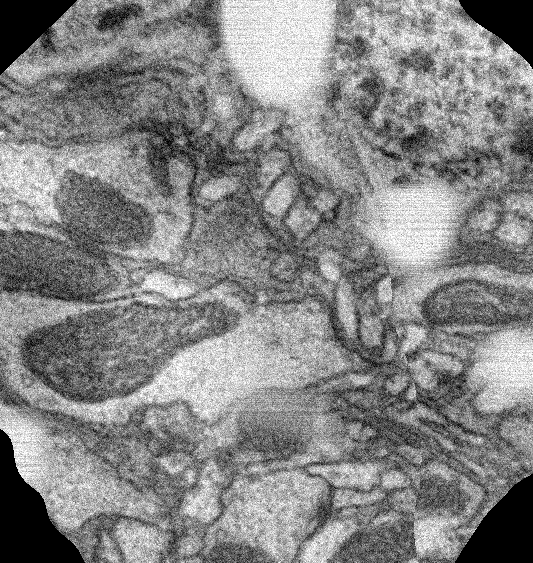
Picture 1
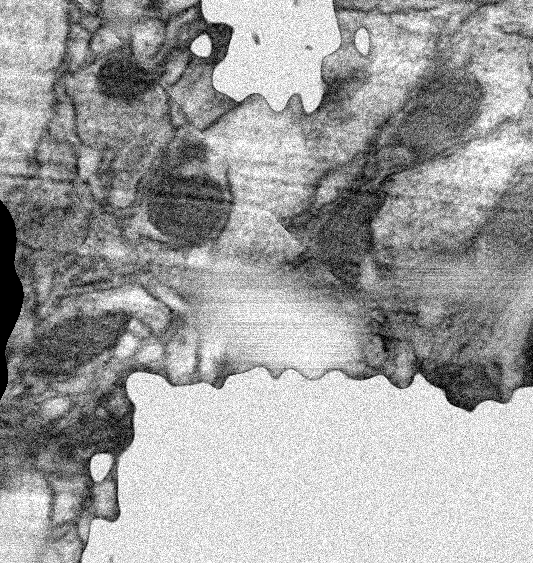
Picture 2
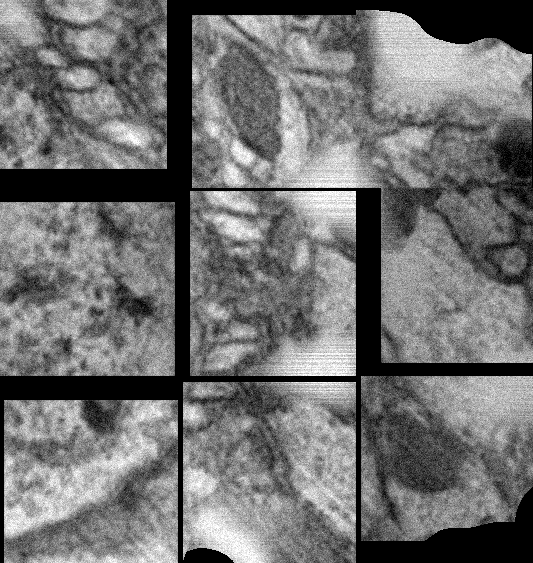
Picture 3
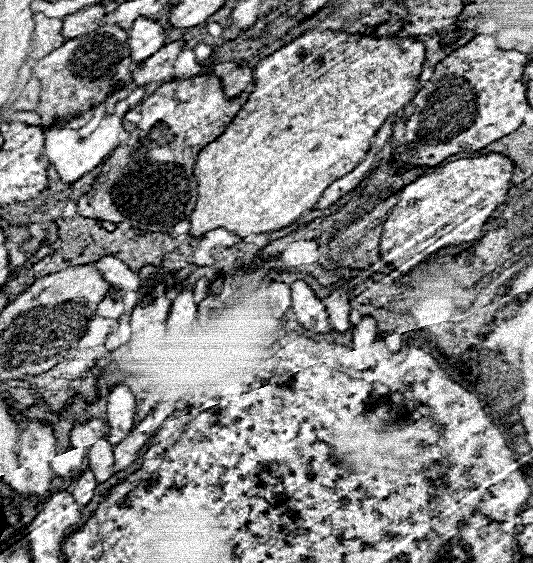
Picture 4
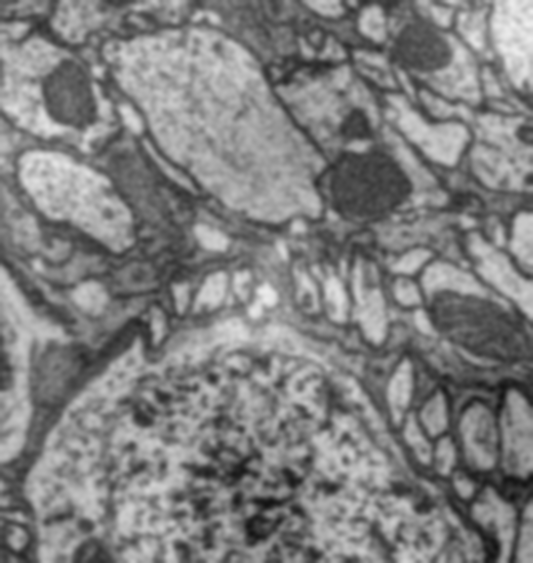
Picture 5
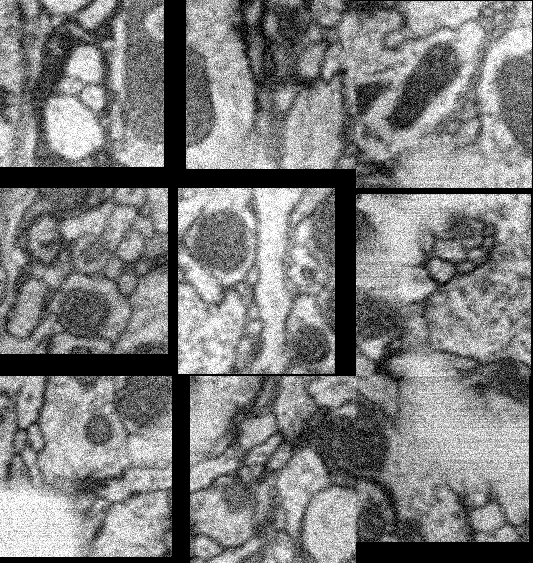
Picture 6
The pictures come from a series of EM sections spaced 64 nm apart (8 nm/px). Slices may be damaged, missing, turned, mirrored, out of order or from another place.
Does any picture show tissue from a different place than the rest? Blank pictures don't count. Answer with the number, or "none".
6

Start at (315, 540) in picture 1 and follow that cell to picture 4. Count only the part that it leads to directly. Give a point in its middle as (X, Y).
(29, 97)

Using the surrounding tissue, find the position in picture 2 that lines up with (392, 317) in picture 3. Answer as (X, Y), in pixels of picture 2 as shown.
(305, 169)

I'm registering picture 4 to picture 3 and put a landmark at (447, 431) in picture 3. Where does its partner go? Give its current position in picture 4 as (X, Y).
(419, 99)

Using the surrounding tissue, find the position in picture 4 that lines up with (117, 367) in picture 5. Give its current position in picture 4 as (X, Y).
(429, 361)

